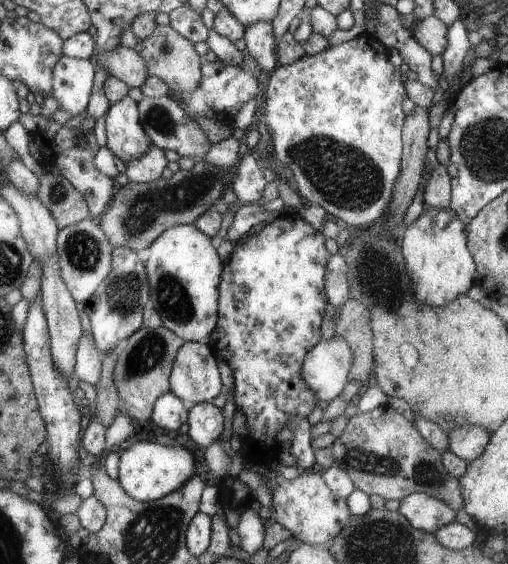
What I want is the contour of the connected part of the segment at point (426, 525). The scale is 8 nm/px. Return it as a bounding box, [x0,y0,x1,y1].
[396,492,455,534]

